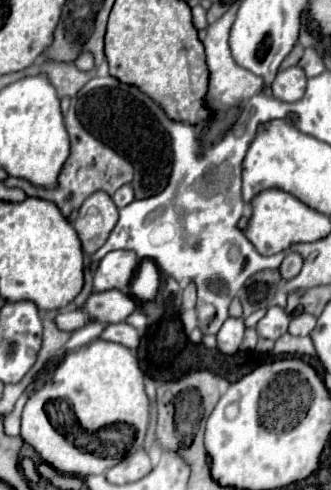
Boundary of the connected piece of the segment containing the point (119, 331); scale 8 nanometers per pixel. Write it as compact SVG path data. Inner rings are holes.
M110 324L110 326L104 328L100 338L108 340L108 342L118 342L118 344L130 348L130 350L136 350L138 344L140 344L140 336L128 324Z

